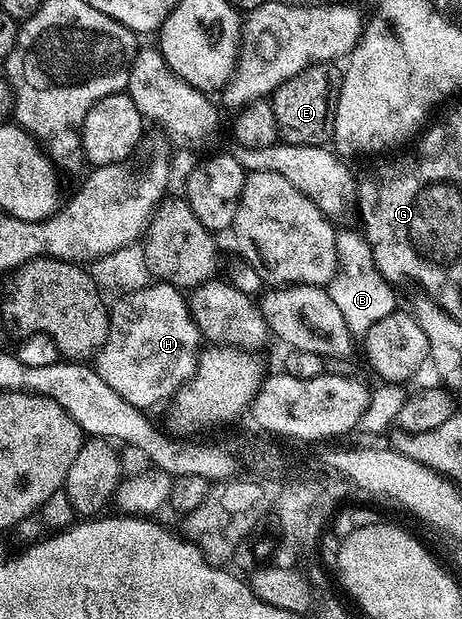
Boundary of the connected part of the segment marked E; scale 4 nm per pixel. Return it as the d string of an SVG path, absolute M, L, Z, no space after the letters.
M322 63L320 65L308 65L303 71L299 71L299 75L289 77L277 89L274 89L271 94L271 104L273 107L273 114L275 115L275 123L277 124L277 132L280 140L287 145L325 145L333 136L333 116L335 115L335 107L339 99L339 91L341 90L341 73L338 70L333 70L334 66L329 63Z

